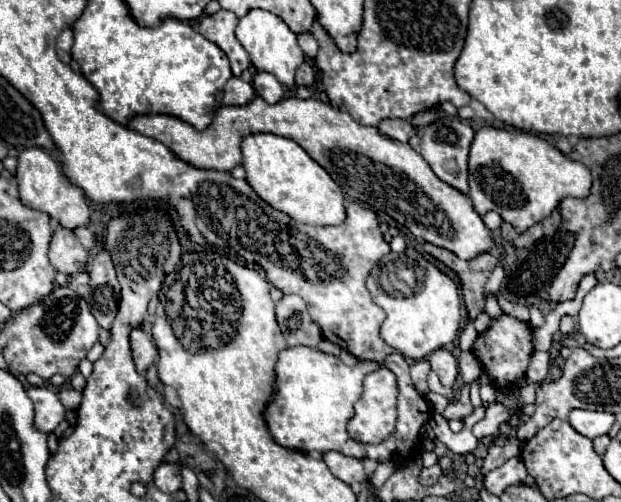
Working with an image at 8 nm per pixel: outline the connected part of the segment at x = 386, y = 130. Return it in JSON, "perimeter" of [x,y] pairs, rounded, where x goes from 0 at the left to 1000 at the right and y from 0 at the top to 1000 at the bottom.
{"perimeter":[[[617,237],[610,245],[610,261],[617,269],[626,269],[626,273],[652,285],[665,265],[665,249],[659,241],[652,241],[652,237]]]}

